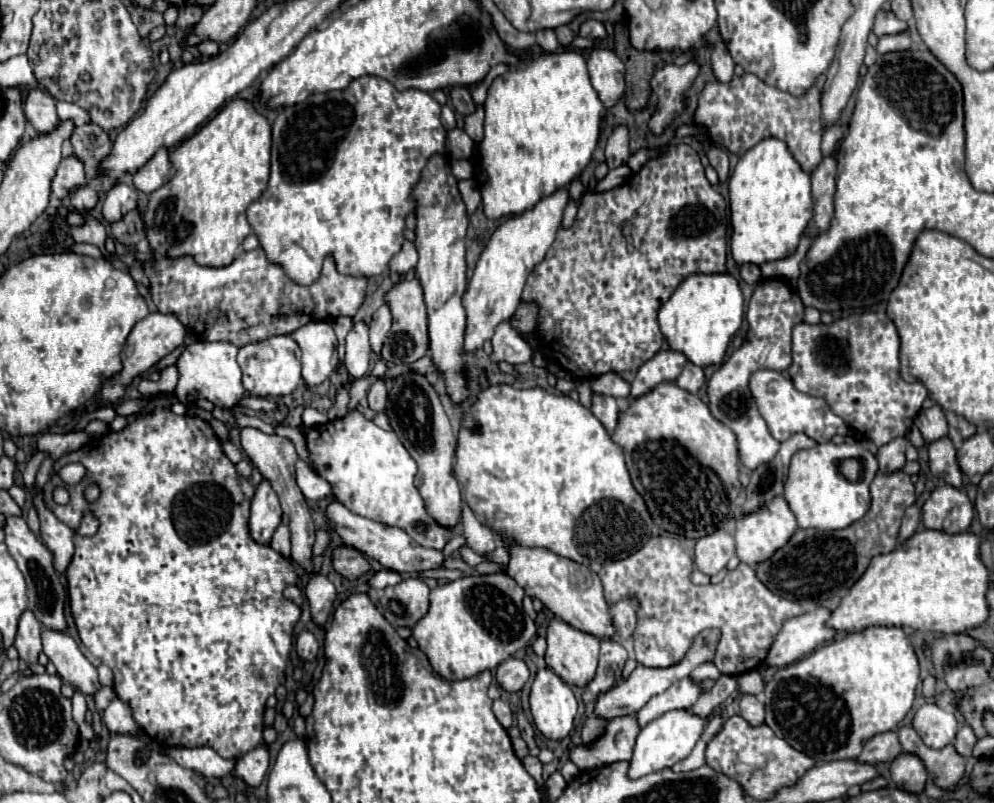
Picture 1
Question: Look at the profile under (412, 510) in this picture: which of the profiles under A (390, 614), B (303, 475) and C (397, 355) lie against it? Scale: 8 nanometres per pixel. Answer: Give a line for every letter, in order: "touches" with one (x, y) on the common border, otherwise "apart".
A: apart
B: touches (322, 477)
C: apart

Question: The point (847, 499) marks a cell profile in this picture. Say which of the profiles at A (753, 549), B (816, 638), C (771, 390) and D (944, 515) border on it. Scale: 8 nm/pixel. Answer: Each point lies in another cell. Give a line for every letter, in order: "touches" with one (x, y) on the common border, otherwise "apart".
A: touches (792, 511)
B: apart
C: touches (823, 443)
D: apart

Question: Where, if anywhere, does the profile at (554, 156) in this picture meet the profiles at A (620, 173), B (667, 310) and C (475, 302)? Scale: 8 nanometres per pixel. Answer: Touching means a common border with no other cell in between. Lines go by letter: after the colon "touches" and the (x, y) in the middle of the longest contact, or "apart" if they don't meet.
A: apart
B: apart
C: touches (536, 204)

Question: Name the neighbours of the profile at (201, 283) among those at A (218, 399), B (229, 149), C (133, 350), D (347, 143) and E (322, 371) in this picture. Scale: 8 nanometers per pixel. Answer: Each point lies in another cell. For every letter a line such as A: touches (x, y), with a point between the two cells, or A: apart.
A: touches (218, 340)
B: touches (199, 262)
C: touches (177, 318)
D: touches (320, 272)
E: touches (311, 321)

